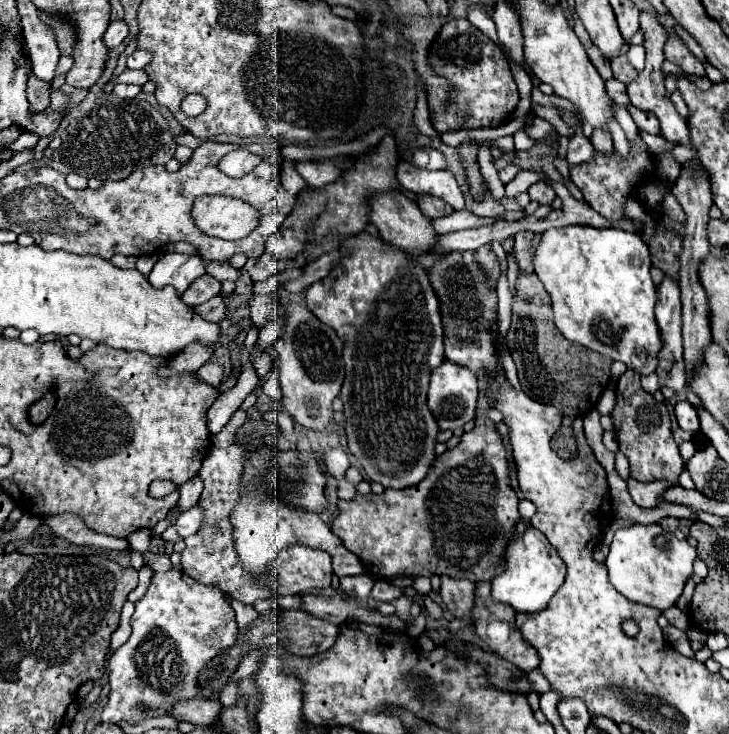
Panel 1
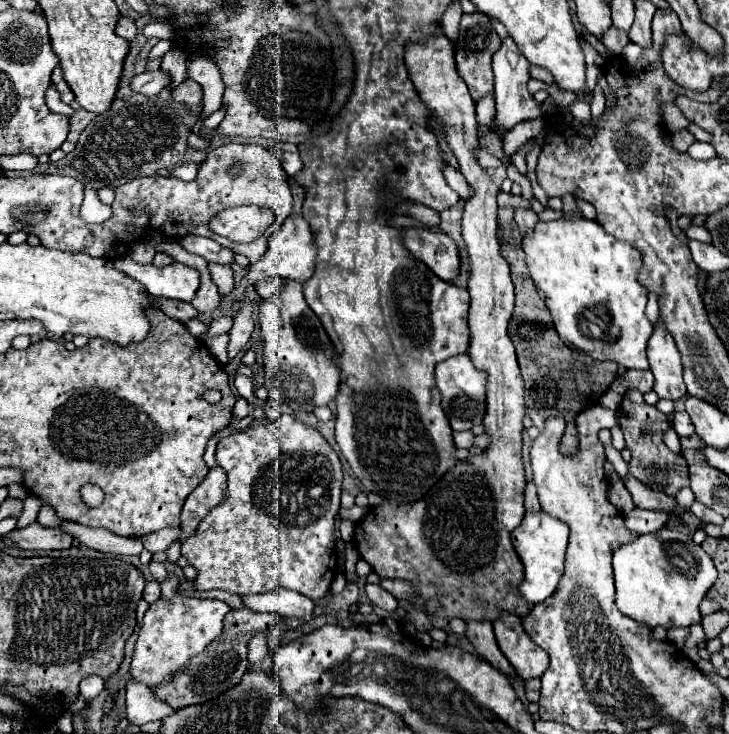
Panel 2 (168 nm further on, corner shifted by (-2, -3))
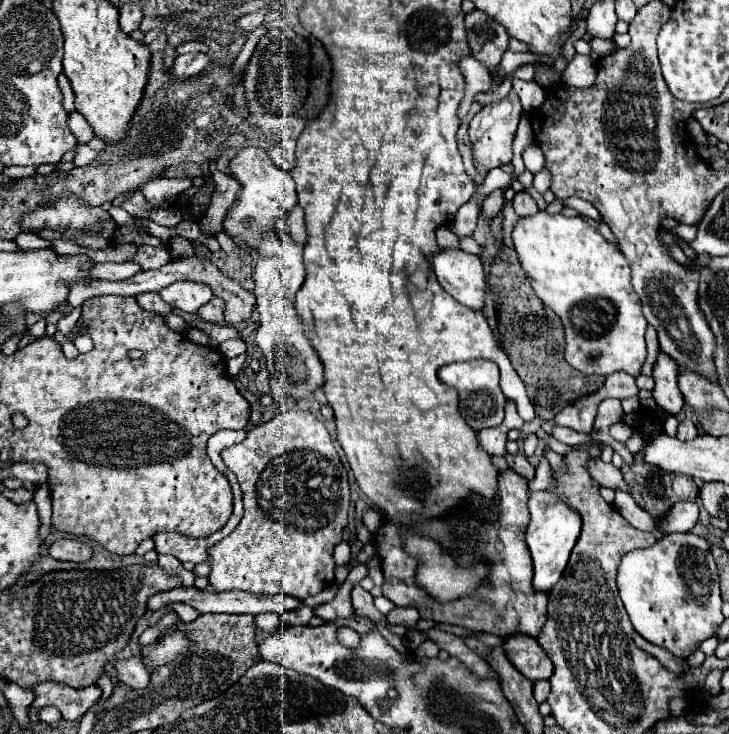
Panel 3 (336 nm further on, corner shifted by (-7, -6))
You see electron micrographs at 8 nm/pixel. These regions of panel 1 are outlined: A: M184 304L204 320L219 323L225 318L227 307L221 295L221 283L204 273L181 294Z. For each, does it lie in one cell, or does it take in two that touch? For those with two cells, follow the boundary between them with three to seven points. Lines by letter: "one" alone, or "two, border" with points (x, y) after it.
A: two, border (220, 295), (215, 295), (208, 301), (191, 307)

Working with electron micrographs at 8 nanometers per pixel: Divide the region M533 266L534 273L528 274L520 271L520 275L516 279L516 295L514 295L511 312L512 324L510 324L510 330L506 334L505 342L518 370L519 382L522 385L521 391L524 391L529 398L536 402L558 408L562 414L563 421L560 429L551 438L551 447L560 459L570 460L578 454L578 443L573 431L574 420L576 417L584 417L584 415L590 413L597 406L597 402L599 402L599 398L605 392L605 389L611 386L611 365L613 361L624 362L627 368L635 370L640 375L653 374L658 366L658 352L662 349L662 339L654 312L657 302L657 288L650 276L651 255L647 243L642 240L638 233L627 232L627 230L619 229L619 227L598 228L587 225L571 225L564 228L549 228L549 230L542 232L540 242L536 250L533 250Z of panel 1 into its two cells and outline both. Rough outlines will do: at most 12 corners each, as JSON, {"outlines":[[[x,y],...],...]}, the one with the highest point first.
{"outlines":[[[542,232],[562,336],[640,375],[662,349],[641,235]],[[520,271],[506,346],[521,391],[574,420],[611,386],[613,360],[562,336],[535,273]]]}

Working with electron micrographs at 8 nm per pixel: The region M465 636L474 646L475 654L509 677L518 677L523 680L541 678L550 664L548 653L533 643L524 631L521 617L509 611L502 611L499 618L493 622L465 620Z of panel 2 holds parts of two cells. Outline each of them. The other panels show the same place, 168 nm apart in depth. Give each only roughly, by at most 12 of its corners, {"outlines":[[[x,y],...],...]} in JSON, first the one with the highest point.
{"outlines":[[[521,617],[493,621],[498,648],[515,677],[544,675],[549,655],[532,642]],[[465,620],[475,654],[501,673],[515,669],[498,648],[493,622]]]}

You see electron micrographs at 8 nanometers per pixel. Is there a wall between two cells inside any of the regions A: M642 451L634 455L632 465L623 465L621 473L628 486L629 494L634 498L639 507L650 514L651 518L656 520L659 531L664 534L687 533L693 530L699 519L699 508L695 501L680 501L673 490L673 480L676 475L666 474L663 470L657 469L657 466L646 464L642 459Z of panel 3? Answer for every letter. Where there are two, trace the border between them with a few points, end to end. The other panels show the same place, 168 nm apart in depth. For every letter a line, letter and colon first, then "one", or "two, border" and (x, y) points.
A: two, border (679, 500), (668, 511), (666, 516), (656, 520)

